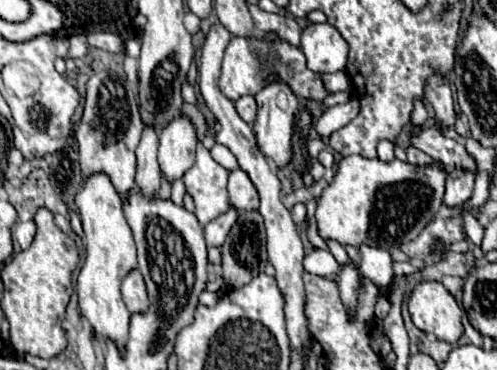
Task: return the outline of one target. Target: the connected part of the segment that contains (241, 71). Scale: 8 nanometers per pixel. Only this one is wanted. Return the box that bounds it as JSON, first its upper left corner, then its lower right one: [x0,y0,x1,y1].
[219,35,329,101]

